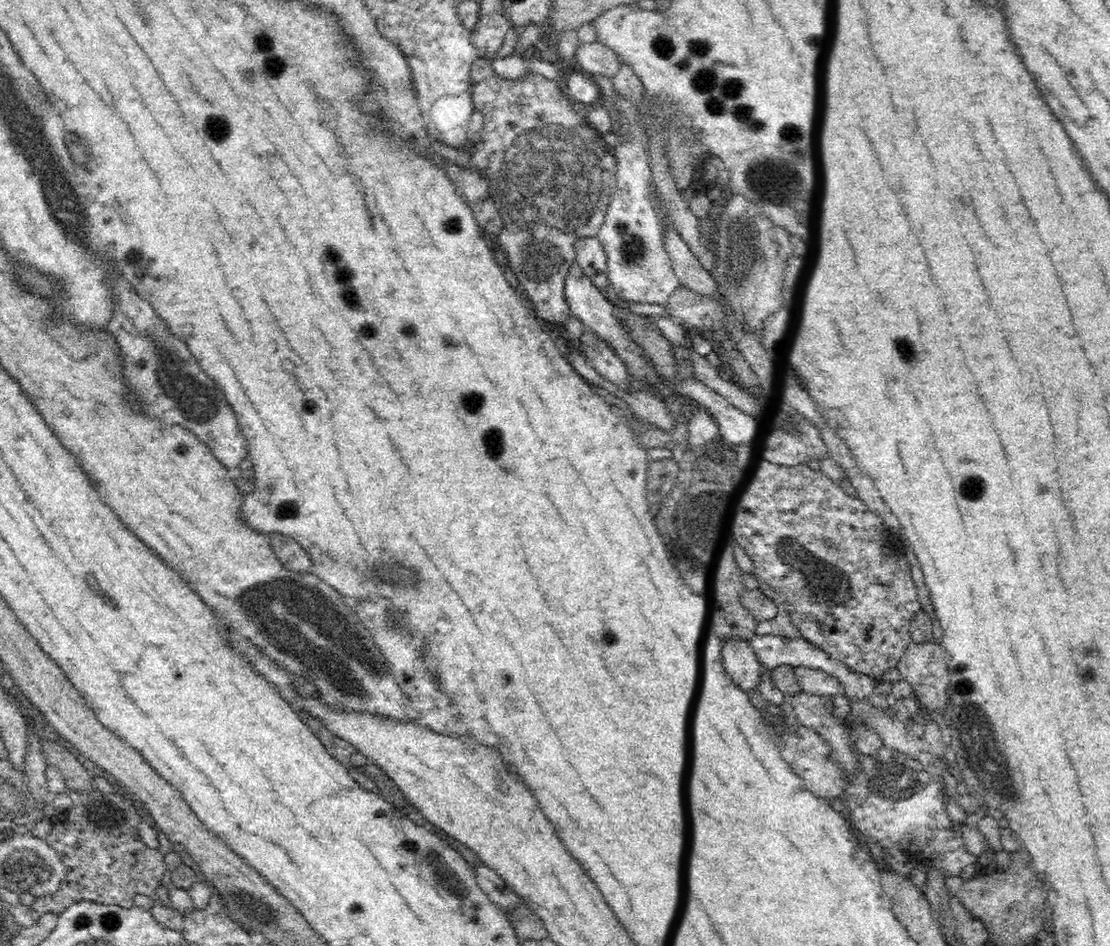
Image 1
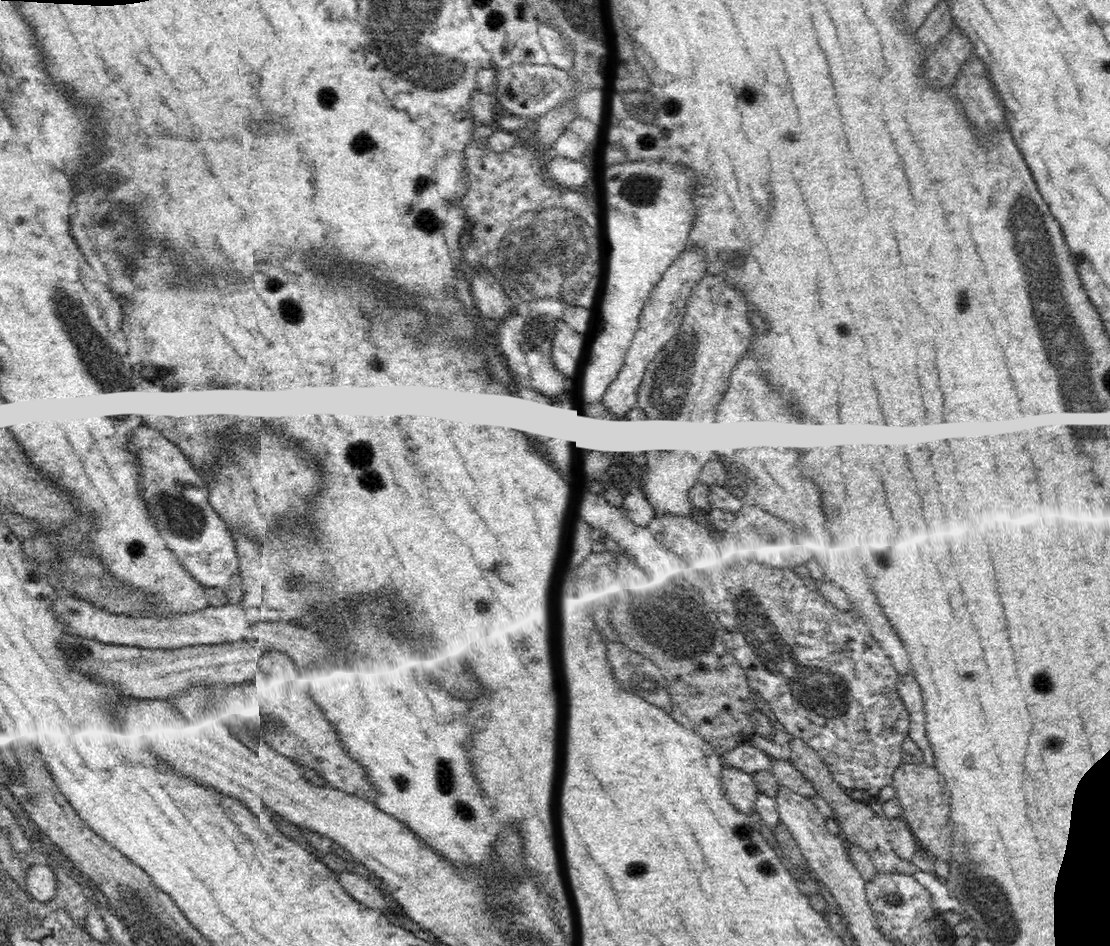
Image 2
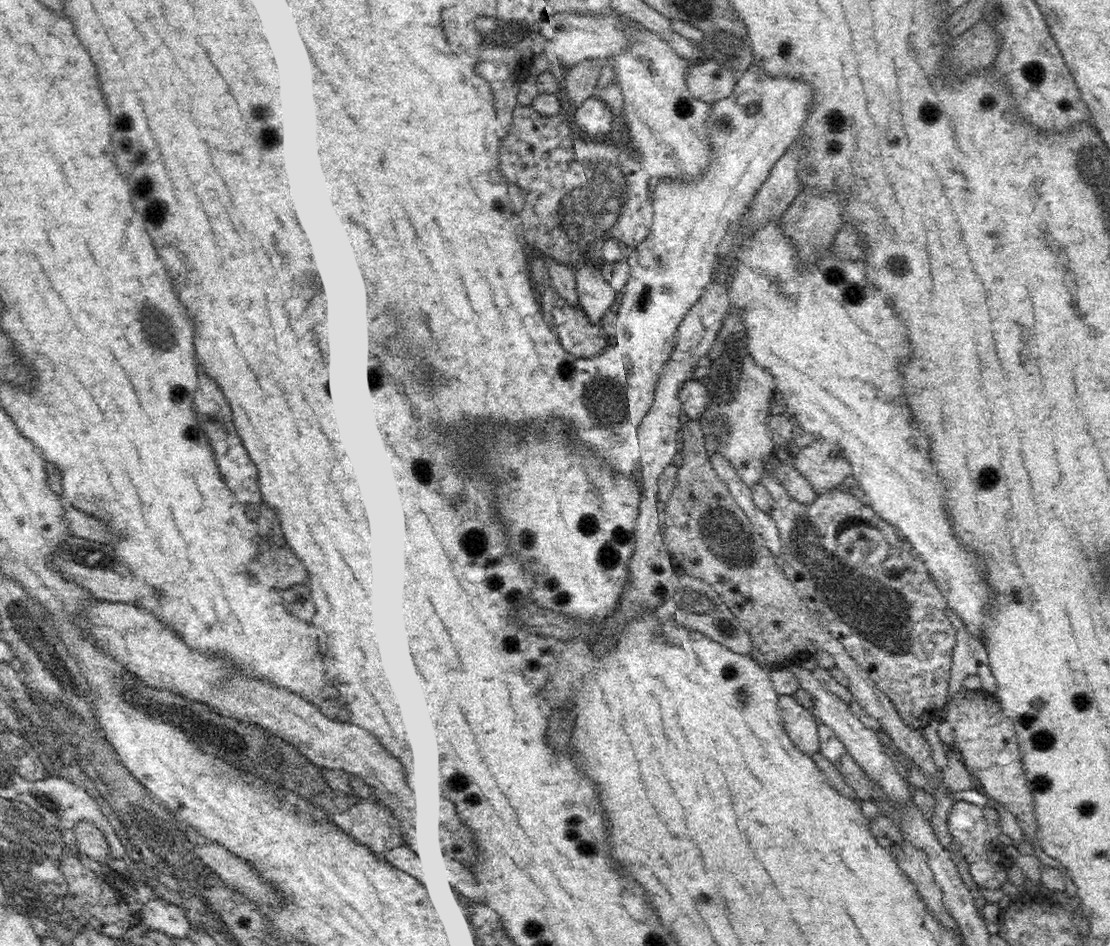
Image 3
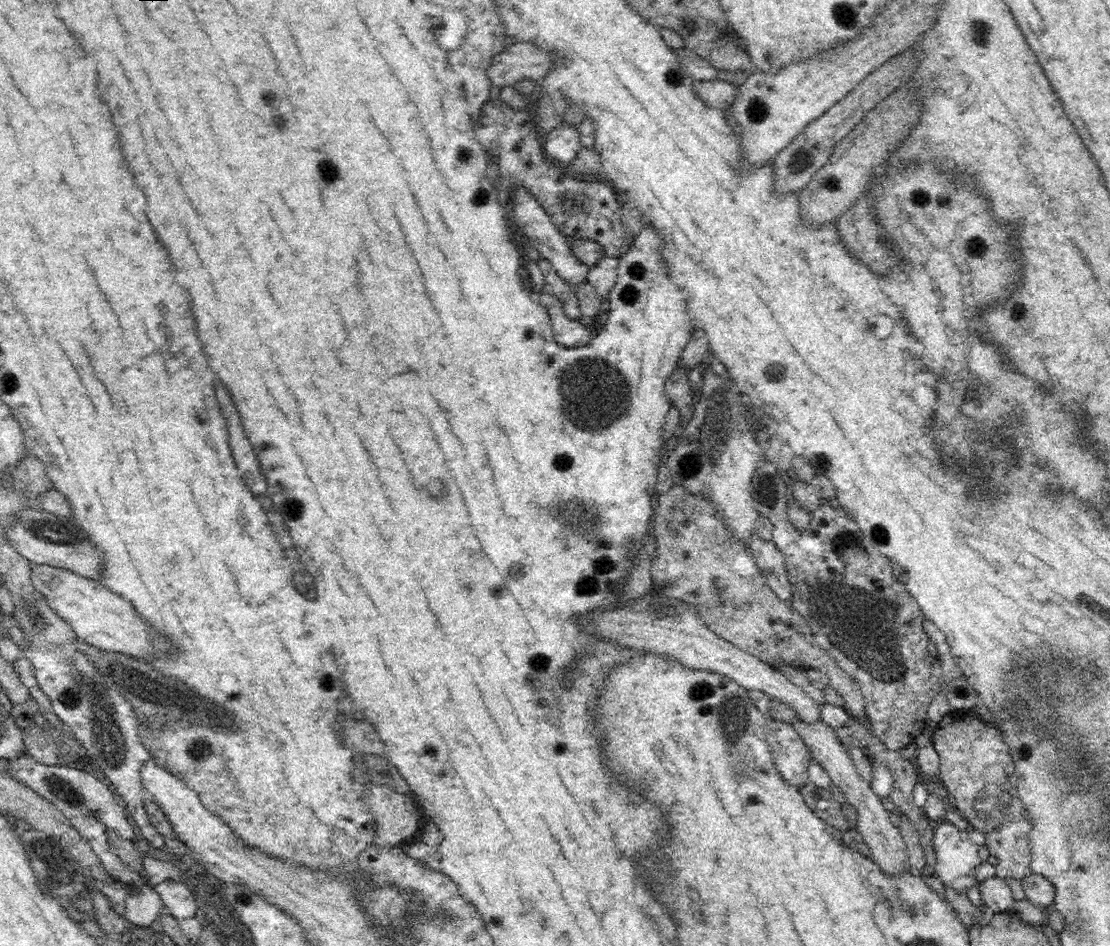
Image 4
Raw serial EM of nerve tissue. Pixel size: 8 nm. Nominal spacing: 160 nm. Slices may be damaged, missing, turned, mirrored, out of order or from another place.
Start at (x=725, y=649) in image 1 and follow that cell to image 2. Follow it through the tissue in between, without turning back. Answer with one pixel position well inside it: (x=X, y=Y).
(x=739, y=786)

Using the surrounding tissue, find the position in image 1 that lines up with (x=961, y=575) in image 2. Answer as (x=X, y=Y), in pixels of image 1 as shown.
(x=967, y=461)

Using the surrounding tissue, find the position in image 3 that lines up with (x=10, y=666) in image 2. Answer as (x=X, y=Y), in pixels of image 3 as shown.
(x=51, y=579)

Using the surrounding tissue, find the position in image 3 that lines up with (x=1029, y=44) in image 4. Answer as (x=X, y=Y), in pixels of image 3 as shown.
(x=1043, y=29)

